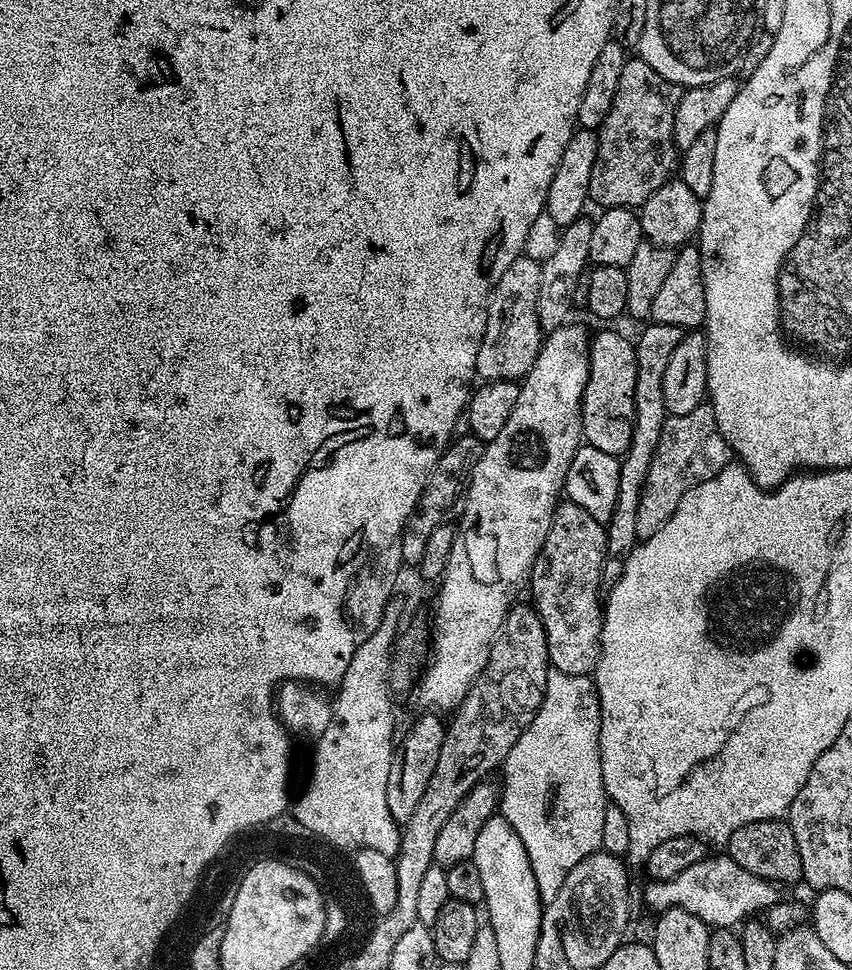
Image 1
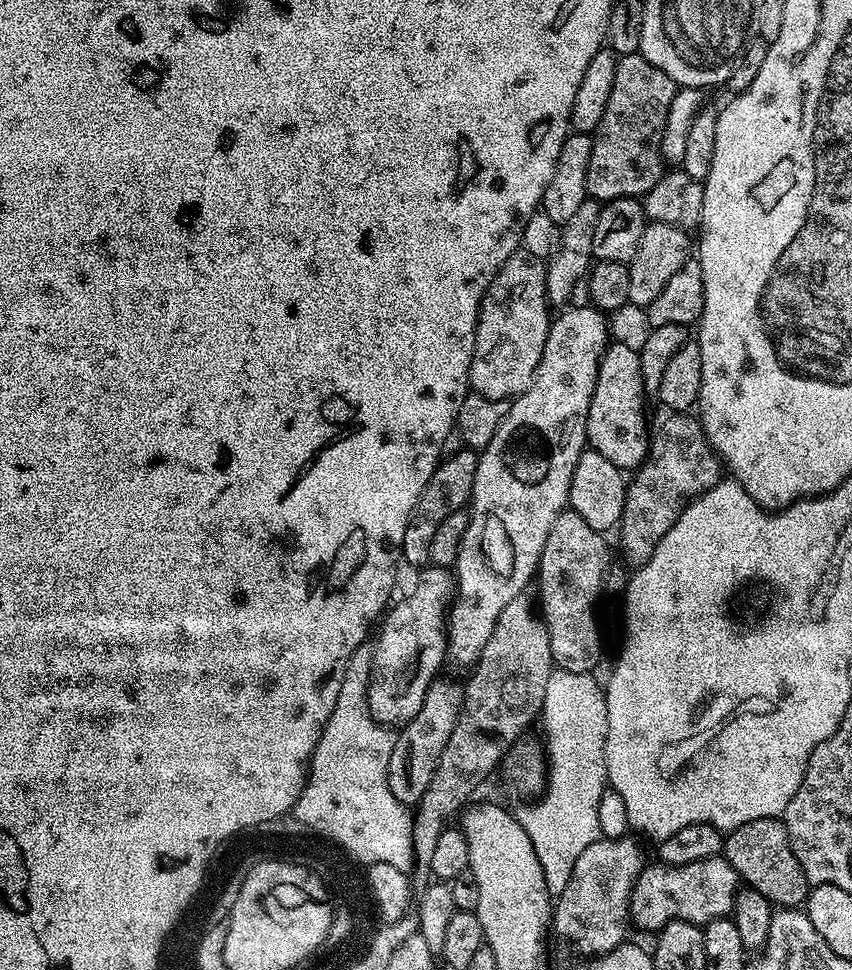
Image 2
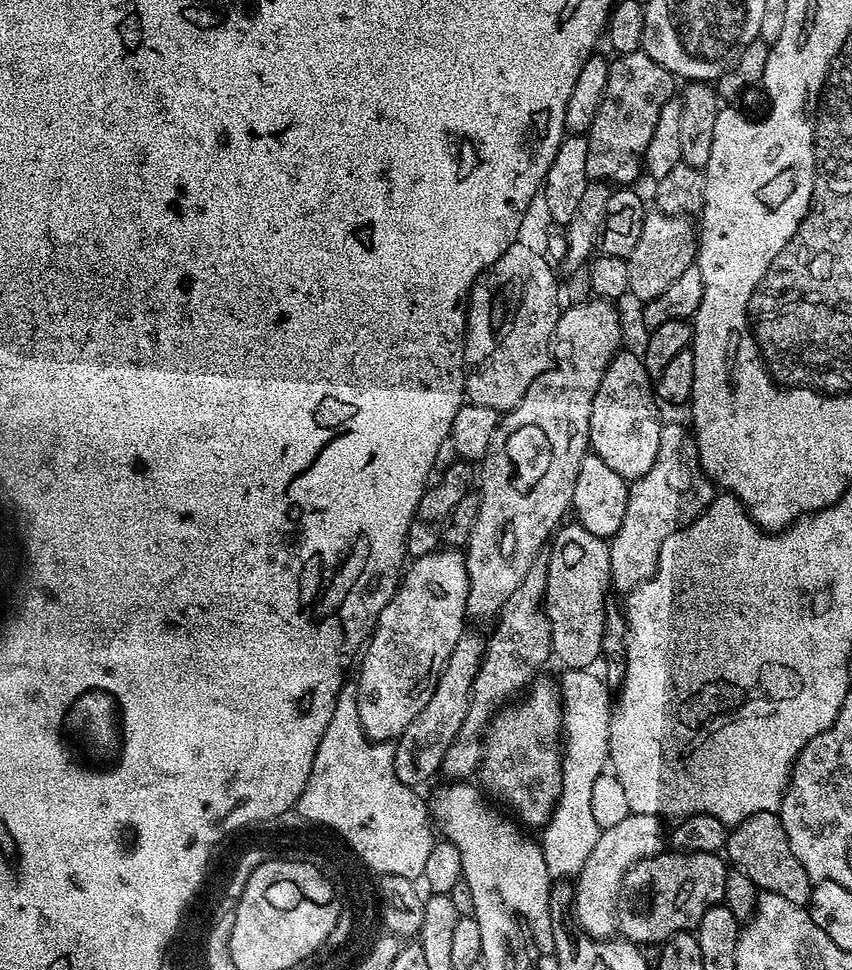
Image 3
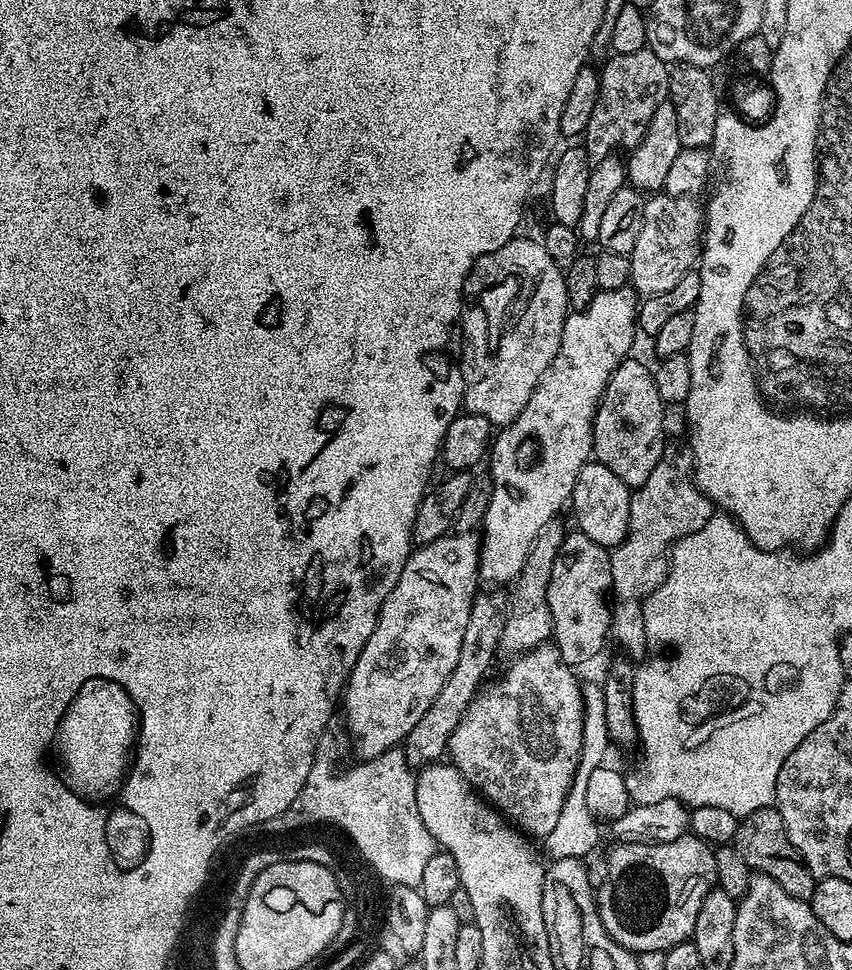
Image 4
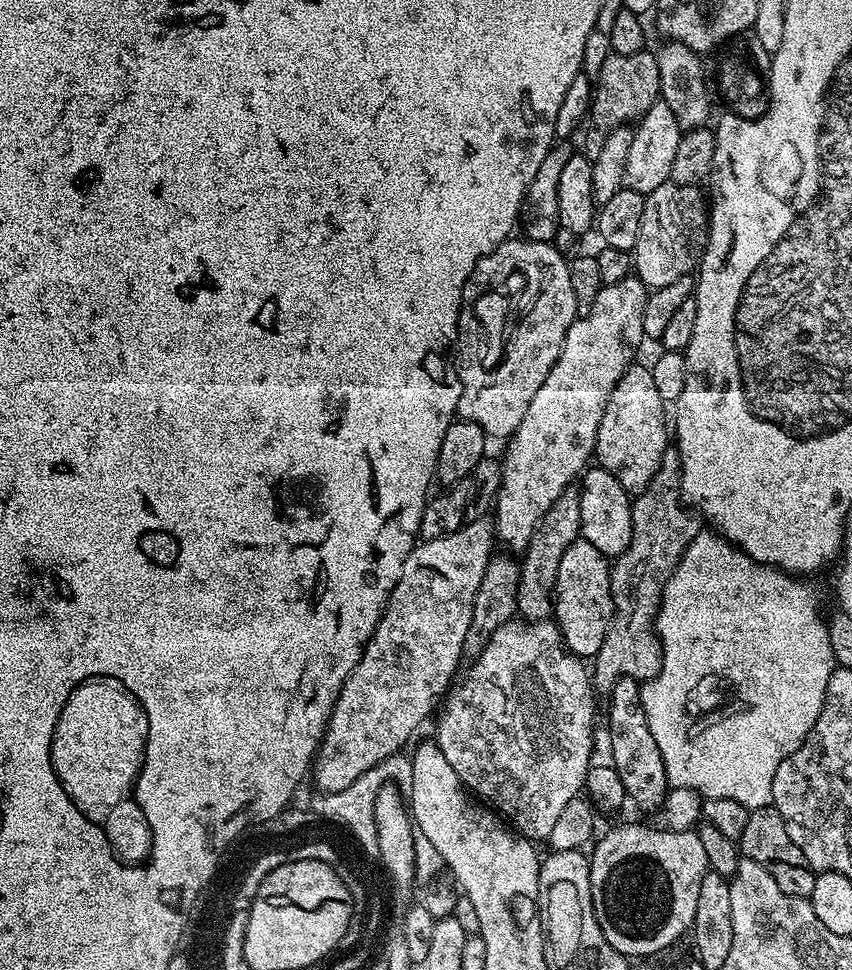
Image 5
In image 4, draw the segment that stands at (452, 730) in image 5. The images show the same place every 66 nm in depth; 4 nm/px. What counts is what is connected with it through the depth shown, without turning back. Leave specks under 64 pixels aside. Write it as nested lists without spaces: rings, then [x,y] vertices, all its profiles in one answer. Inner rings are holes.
[[[545,642],[539,644],[530,652],[523,653],[519,658],[511,661],[512,665],[493,682],[481,687],[475,698],[470,702],[466,714],[462,714],[462,722],[454,730],[454,734],[448,743],[447,755],[456,769],[471,782],[477,793],[491,807],[499,810],[519,831],[529,838],[547,838],[550,830],[558,823],[558,814],[562,814],[562,802],[566,802],[566,794],[572,785],[574,774],[578,770],[580,751],[582,750],[582,730],[584,729],[584,694],[581,685],[576,685],[576,676],[573,669],[560,657],[560,651],[556,649],[555,643]]]

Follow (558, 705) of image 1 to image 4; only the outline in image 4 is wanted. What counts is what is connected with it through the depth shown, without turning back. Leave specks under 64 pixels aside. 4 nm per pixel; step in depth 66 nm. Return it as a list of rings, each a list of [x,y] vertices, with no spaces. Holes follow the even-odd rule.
[[[585,683],[582,691],[584,694],[582,750],[580,751],[578,770],[574,774],[572,785],[566,794],[566,802],[562,802],[562,814],[558,814],[558,823],[554,825],[554,830],[550,830],[550,834],[546,838],[549,857],[552,860],[564,858],[579,860],[587,857],[587,852],[594,851],[596,843],[600,840],[601,825],[594,818],[594,814],[590,814],[590,806],[586,806],[586,785],[590,774],[594,774],[594,770],[598,770],[605,763],[604,755],[608,752],[608,746],[610,747],[610,739],[606,728],[605,699],[601,685]]]

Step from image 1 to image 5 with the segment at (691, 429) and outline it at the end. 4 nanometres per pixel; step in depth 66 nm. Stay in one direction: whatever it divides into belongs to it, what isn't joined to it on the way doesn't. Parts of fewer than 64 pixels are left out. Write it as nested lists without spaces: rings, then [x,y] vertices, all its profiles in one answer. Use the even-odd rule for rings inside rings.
[[[670,446],[662,454],[660,469],[654,474],[654,478],[650,478],[650,486],[646,486],[646,490],[639,492],[632,500],[630,546],[626,546],[624,553],[615,557],[612,564],[614,614],[610,622],[610,630],[606,634],[606,642],[602,642],[602,650],[598,650],[598,654],[594,657],[596,669],[593,667],[590,672],[593,685],[601,693],[608,694],[615,683],[624,676],[639,682],[647,682],[654,680],[662,670],[662,646],[660,636],[656,632],[656,611],[660,608],[660,595],[664,593],[666,582],[680,565],[686,546],[690,546],[690,542],[701,531],[701,517],[689,511],[684,497],[680,494],[680,451]]]

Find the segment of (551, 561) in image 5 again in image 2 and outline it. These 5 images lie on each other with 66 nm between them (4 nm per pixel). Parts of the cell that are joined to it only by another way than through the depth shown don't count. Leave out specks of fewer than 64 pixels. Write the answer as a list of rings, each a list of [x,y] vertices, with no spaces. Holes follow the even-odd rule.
[[[521,594],[514,602],[506,605],[506,610],[496,620],[494,634],[490,634],[490,642],[482,650],[479,660],[471,669],[472,677],[464,684],[464,704],[458,714],[458,722],[446,741],[446,750],[442,750],[442,762],[438,762],[438,770],[434,770],[434,778],[430,778],[430,786],[426,794],[422,794],[420,803],[415,805],[412,818],[412,859],[415,867],[422,870],[428,868],[431,856],[438,842],[438,834],[449,827],[452,815],[462,805],[469,803],[468,795],[491,774],[501,767],[504,757],[519,736],[530,724],[539,717],[540,708],[546,698],[546,682],[550,682],[553,670],[552,651],[548,628],[544,625],[537,605],[528,597]]]

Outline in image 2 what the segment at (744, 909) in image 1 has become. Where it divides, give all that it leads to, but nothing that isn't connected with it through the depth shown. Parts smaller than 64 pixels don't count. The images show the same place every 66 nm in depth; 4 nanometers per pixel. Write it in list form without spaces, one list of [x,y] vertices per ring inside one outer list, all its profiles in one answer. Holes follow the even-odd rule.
[[[723,855],[706,858],[702,862],[690,862],[686,866],[649,863],[634,882],[628,915],[635,927],[637,924],[651,934],[659,933],[671,920],[685,920],[703,926],[733,911],[741,884],[740,877]]]

